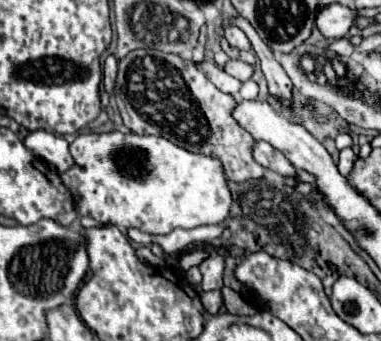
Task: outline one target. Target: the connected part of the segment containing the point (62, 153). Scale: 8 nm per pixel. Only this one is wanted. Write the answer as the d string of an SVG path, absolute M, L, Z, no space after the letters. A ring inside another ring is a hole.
M35 130L29 132L25 138L27 150L31 150L37 158L47 162L51 168L55 168L59 174L67 172L75 160L69 152L69 142L63 136L51 134L47 130Z

